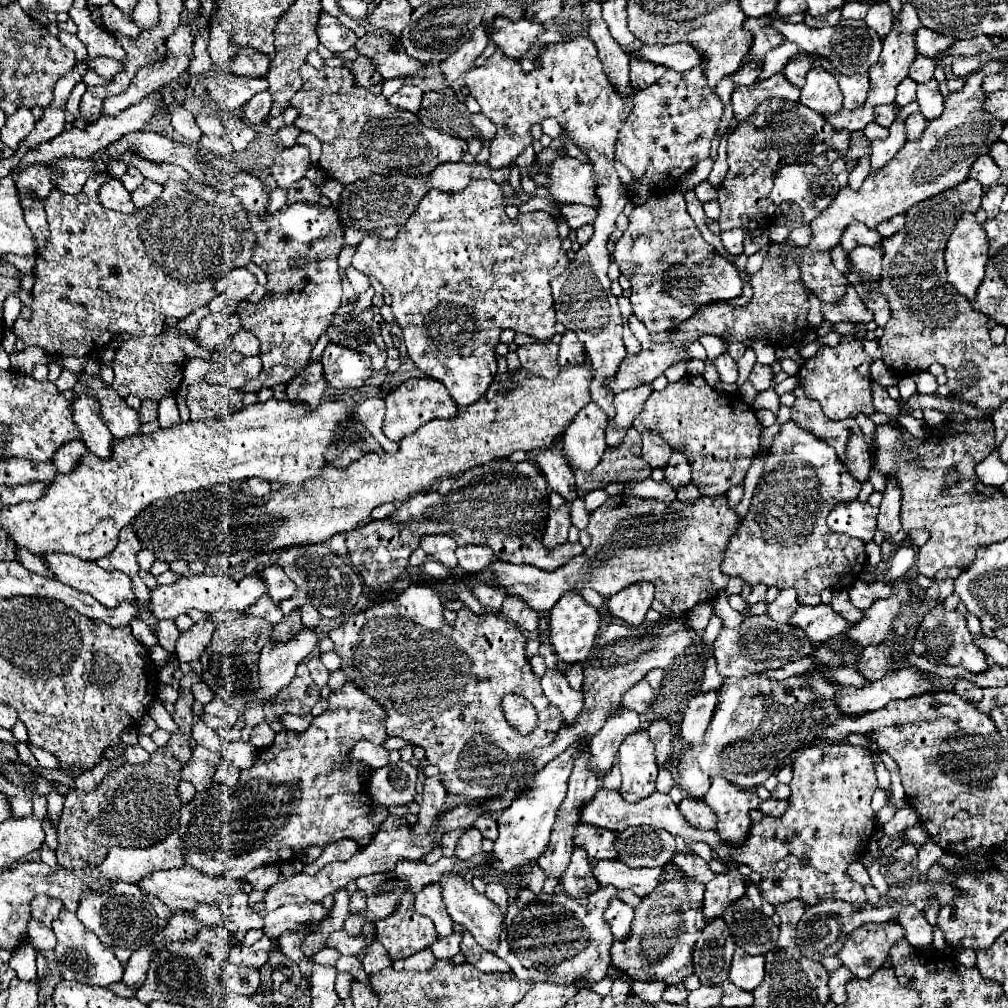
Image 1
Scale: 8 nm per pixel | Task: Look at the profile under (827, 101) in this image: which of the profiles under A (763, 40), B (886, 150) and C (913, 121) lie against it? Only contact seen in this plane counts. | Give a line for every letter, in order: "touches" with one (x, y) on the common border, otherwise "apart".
A: apart
B: apart
C: apart

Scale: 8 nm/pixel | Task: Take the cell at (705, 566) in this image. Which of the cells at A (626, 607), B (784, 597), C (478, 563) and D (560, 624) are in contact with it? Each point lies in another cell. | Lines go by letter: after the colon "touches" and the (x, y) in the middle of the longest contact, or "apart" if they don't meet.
A: touches (632, 584)
B: apart
C: touches (483, 570)
D: touches (560, 598)

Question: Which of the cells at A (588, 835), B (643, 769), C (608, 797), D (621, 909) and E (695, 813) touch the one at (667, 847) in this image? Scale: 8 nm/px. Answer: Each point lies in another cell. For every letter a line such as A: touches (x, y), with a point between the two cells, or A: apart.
A: touches (613, 846)
B: apart
C: touches (648, 828)
D: apart
E: apart

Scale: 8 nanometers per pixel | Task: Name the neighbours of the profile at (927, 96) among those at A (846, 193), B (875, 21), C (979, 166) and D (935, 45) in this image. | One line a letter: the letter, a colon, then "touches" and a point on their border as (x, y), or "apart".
A: touches (941, 111)
B: apart
C: apart
D: apart

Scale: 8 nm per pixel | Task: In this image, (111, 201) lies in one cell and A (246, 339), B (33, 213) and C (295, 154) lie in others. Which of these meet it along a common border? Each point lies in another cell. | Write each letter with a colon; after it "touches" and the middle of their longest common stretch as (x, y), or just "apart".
A: apart
B: apart
C: apart

